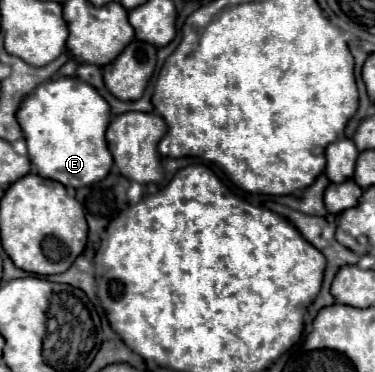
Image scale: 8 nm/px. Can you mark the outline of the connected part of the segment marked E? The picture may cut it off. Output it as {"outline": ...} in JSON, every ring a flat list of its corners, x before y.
{"outline":[[64,76,64,78,48,80,36,86,36,92,32,92,32,96,28,96,24,104,20,104,20,112,16,112,16,120,20,120,22,132,26,130,24,140,28,144,31,173,62,182,68,188,82,188,82,186,100,182,108,176,112,168,112,154,106,146,104,132,110,122,110,106,96,92,94,86,86,84,78,76]]}

